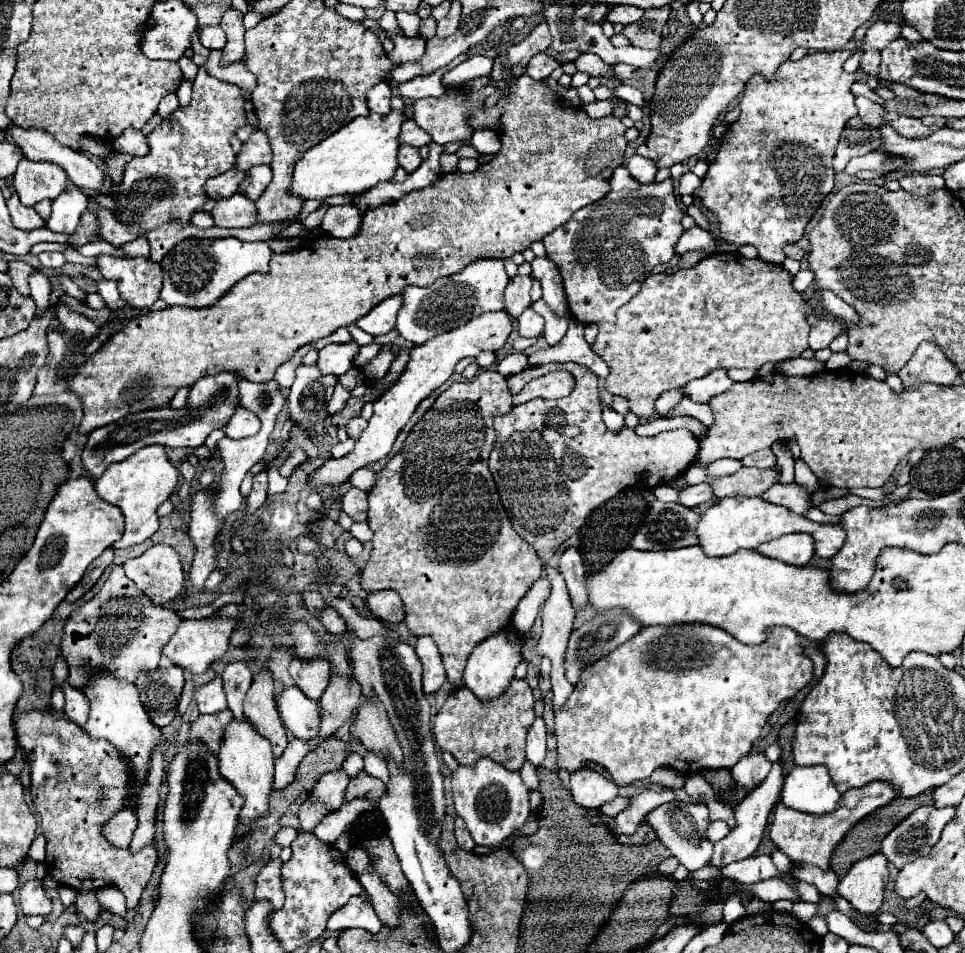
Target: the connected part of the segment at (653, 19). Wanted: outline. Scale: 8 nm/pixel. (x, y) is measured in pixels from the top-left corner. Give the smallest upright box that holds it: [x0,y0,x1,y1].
[624,8,672,48]

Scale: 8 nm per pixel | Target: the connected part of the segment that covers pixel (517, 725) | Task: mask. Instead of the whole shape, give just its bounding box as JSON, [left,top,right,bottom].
[434,680,538,790]

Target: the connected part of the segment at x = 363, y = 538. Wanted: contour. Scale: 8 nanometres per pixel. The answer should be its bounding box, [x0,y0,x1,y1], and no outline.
[350,522,372,542]

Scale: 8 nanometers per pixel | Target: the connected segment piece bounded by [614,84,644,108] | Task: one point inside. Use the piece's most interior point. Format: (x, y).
(631, 95)

